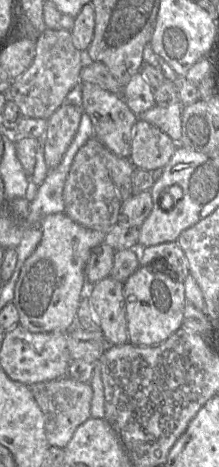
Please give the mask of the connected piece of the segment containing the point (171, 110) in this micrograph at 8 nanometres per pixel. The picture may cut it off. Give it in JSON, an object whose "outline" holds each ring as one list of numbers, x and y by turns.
{"outline":[[180,101,169,106,155,105,141,113,138,119,147,121,166,133,174,142,179,143,182,137,182,109]]}

